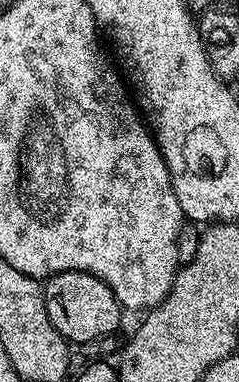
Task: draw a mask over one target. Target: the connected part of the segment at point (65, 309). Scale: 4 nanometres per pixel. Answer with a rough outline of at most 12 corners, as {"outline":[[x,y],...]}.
{"outline":[[82,270],[44,279],[47,316],[70,343],[117,330],[111,288]]}

